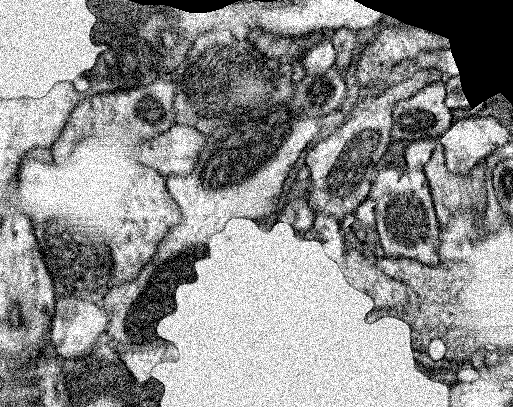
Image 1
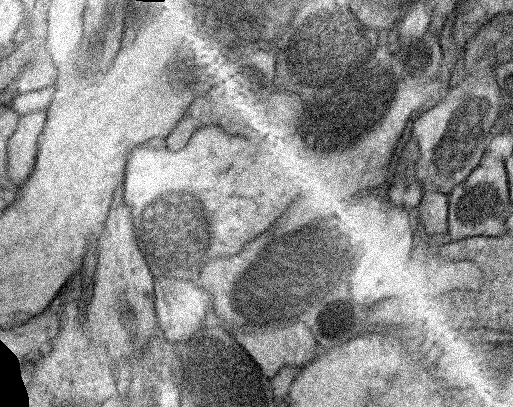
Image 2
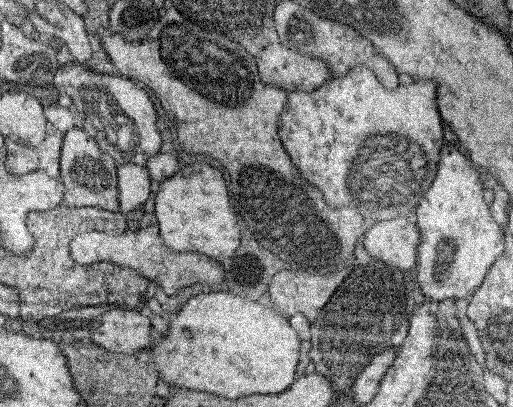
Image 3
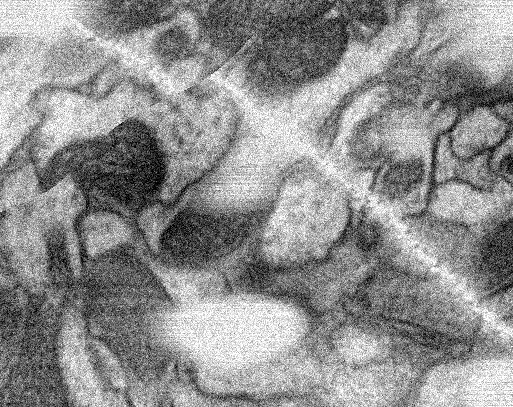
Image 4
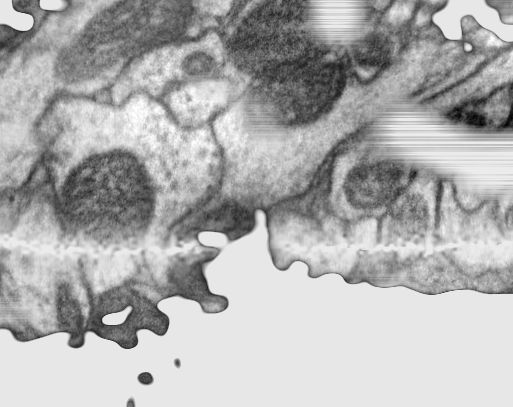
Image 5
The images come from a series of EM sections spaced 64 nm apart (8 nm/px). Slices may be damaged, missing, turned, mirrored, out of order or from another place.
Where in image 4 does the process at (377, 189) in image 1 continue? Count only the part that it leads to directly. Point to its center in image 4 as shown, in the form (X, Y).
(442, 122)

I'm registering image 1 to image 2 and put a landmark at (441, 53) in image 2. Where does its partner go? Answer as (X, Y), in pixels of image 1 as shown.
(344, 87)

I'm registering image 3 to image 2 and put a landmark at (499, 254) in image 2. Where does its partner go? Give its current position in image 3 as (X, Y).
(64, 226)

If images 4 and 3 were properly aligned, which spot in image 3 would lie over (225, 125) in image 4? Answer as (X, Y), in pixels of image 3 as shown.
(285, 126)

